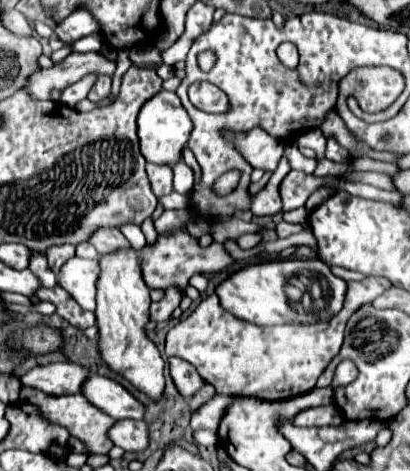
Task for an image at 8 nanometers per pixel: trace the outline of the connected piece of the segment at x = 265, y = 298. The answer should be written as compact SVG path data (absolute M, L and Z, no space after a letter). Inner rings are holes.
M308 259L308 261L276 261L276 263L260 263L260 265L250 265L234 275L230 275L222 285L216 287L216 295L220 297L220 303L228 313L232 313L238 319L246 319L254 325L282 325L282 323L314 323L314 321L326 321L334 315L340 313L344 295L346 295L346 281L332 275L328 265L324 265L320 259ZM308 269L312 273L318 273L326 277L330 285L330 295L328 295L328 305L326 309L318 313L298 313L292 309L290 299L286 295L286 285L292 275L298 271Z

